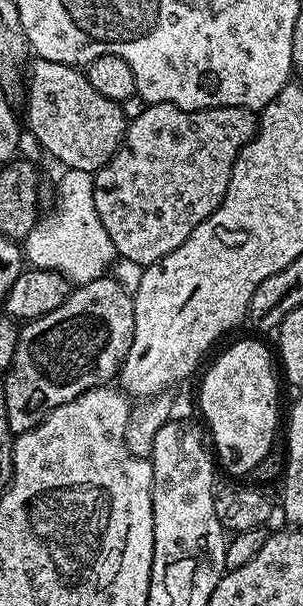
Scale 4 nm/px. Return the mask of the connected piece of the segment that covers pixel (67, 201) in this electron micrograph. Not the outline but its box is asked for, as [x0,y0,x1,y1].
[23,168,117,284]

